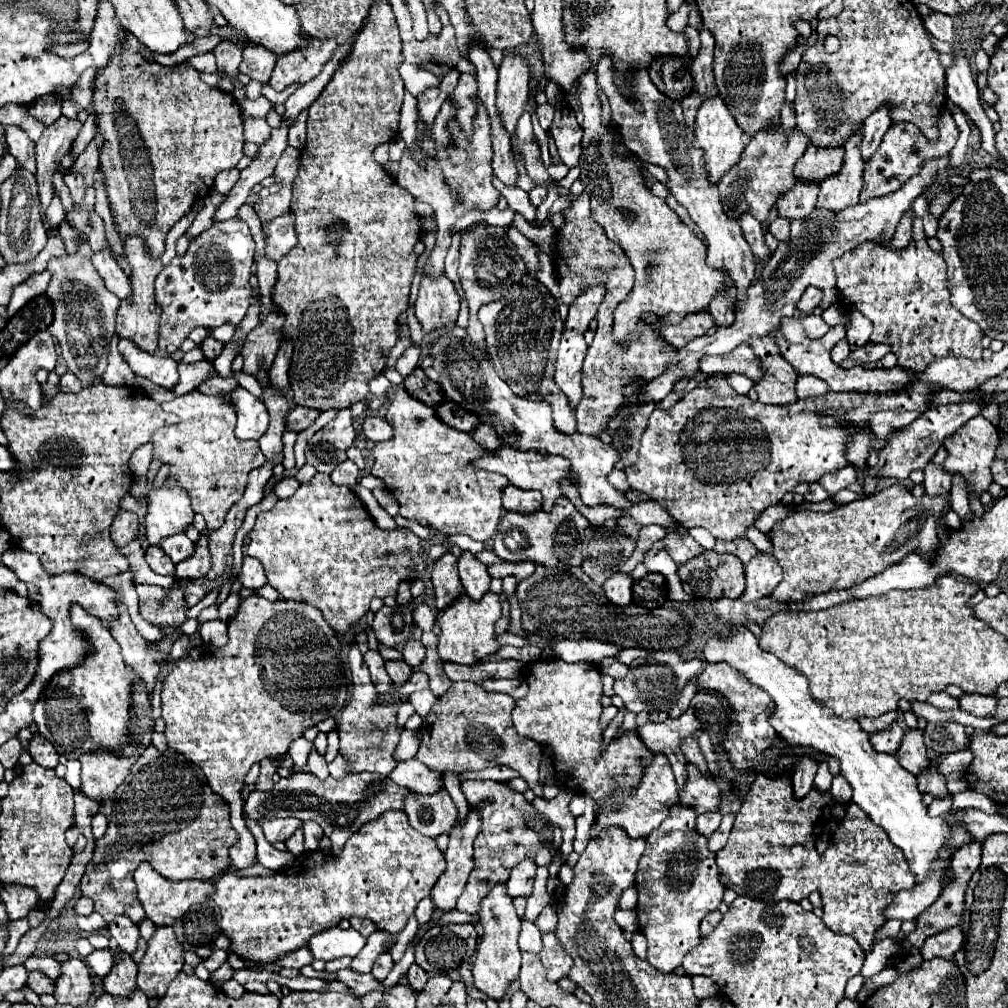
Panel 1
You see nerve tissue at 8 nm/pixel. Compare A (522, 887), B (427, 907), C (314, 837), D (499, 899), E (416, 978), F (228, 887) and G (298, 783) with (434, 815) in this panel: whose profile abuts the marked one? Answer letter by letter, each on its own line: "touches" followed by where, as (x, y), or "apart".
A: apart
B: apart
C: apart
D: apart
E: apart
F: touches (414, 828)
G: touches (403, 800)

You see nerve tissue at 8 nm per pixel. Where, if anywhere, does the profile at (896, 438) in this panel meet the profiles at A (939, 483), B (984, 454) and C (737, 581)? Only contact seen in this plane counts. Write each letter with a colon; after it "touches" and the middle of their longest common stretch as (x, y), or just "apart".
A: touches (926, 462)
B: touches (959, 427)
C: apart

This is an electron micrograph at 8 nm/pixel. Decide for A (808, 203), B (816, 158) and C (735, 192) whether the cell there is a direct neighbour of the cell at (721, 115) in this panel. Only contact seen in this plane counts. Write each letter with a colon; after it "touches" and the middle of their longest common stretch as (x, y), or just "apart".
A: apart
B: apart
C: touches (735, 163)

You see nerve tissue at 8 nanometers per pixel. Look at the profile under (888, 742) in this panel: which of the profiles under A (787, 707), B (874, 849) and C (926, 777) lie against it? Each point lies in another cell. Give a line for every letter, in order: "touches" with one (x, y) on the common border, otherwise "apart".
A: touches (878, 750)
B: apart
C: apart

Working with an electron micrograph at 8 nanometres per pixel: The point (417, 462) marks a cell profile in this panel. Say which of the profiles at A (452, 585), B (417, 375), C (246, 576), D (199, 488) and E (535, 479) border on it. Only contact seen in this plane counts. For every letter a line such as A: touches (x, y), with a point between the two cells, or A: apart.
A: apart
B: touches (417, 399)
C: apart
D: apart
E: touches (485, 469)

